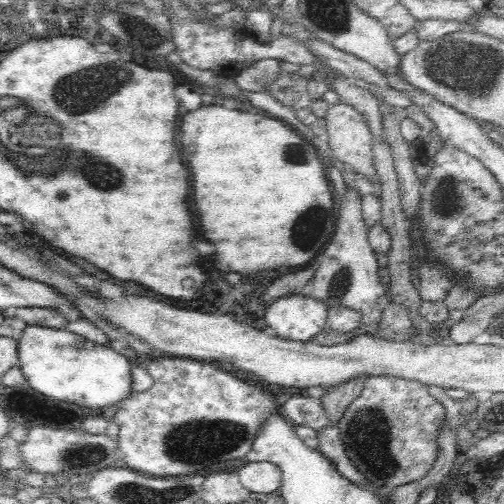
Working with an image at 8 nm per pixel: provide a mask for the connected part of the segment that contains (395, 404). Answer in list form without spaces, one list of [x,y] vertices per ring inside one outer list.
[[[392,376],[367,378],[360,397],[356,398],[344,417],[336,425],[348,459],[368,484],[378,488],[396,488],[416,482],[432,470],[436,457],[440,454],[438,436],[440,427],[446,420],[445,408],[428,393],[428,387],[412,381],[399,380]]]

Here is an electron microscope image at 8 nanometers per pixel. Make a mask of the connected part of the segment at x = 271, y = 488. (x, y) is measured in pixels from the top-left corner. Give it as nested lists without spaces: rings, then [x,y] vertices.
[[[245,463],[236,470],[240,485],[256,494],[270,494],[280,488],[280,468],[272,463]]]

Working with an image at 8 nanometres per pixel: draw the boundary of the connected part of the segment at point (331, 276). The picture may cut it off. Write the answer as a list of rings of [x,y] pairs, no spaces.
[[[347,189],[337,210],[337,227],[329,243],[316,257],[313,276],[305,296],[326,304],[328,309],[344,307],[360,311],[356,334],[377,337],[383,310],[391,303],[387,287],[380,283],[377,256],[368,244],[368,229],[364,226],[360,195]]]

